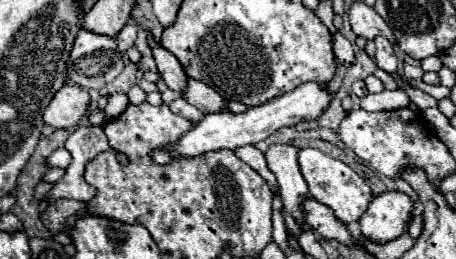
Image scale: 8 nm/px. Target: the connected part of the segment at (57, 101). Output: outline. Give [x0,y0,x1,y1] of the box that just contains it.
[44,83,90,129]

